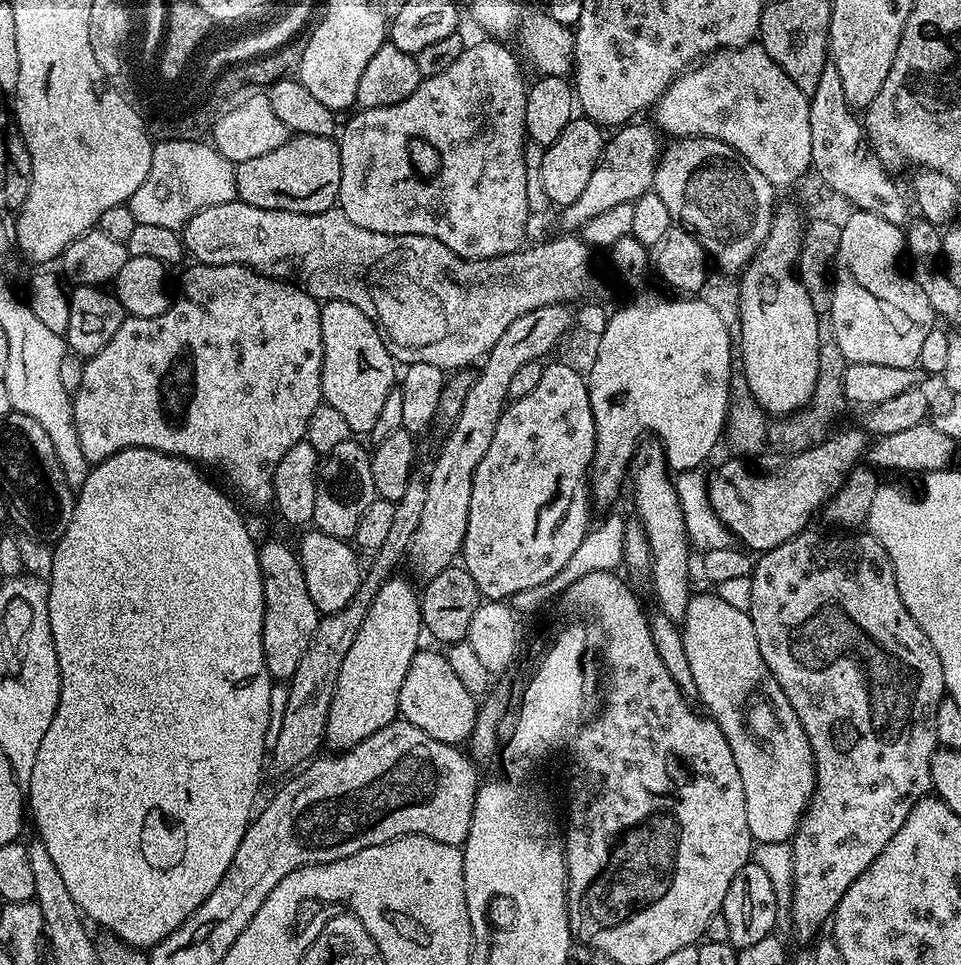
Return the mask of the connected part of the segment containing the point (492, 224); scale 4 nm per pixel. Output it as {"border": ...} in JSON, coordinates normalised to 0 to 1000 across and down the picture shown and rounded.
{"border":[[[515,39],[499,40],[504,41],[497,42],[496,46],[488,45],[481,52],[481,56],[477,56],[476,62],[466,72],[460,73],[460,77],[440,80],[435,93],[431,93],[427,102],[418,102],[418,106],[410,110],[371,115],[373,118],[367,124],[362,124],[359,128],[357,125],[352,137],[356,164],[356,189],[352,215],[360,222],[360,226],[364,226],[364,230],[368,230],[368,234],[377,238],[389,238],[393,242],[431,242],[452,247],[460,251],[460,255],[472,259],[472,263],[484,265],[486,269],[505,269],[522,263],[531,263],[546,252],[545,239],[548,238],[549,227],[552,227],[547,209],[547,164],[545,163],[549,91],[547,83],[545,87],[544,77],[541,76],[542,63],[538,55],[528,45]]]}

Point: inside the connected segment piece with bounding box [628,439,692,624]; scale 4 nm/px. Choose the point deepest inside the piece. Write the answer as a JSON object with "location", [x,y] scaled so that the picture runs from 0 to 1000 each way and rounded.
{"location":[685,526]}

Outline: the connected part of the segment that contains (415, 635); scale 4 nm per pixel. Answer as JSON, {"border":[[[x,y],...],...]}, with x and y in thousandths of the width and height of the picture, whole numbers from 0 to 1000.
{"border":[[[416,595],[409,596],[408,600],[395,608],[393,616],[389,616],[389,624],[377,645],[377,653],[373,653],[368,660],[368,666],[356,685],[356,694],[352,694],[352,711],[348,711],[348,723],[343,723],[343,736],[337,753],[337,766],[342,776],[364,776],[413,745],[418,707],[422,707],[422,694],[427,694],[427,686],[438,670],[437,659],[439,660],[439,644],[435,609],[427,602],[419,601]]]}

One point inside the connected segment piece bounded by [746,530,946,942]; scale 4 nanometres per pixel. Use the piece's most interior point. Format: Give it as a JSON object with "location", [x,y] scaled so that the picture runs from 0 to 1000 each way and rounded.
{"location":[900,706]}

